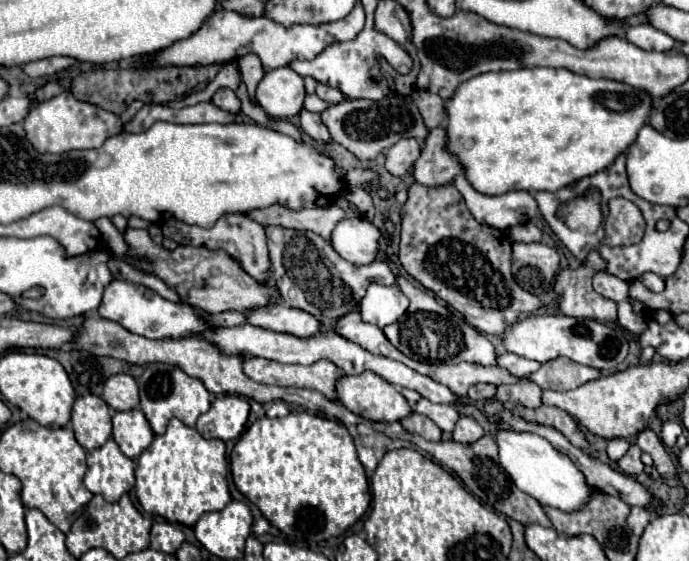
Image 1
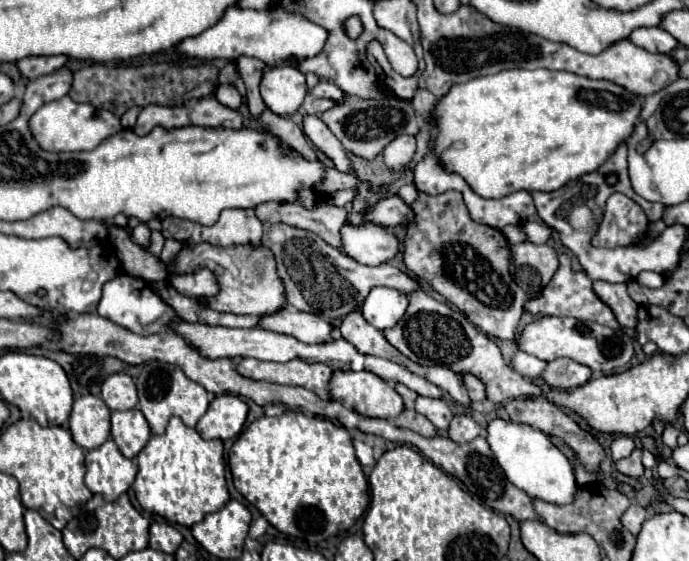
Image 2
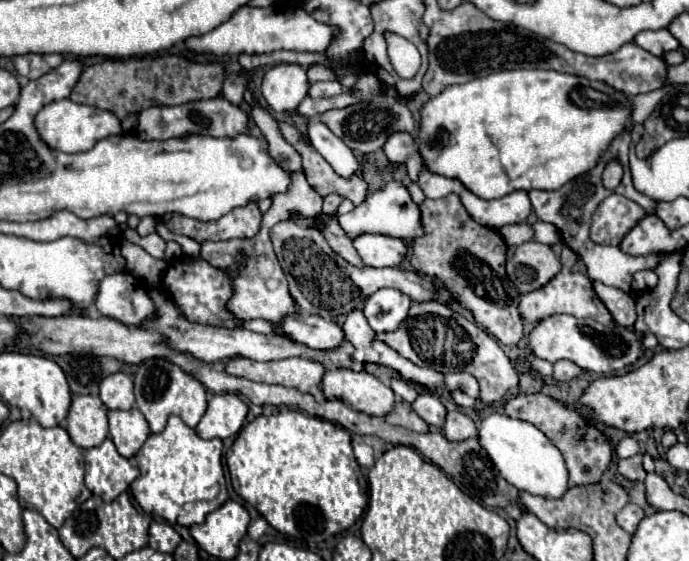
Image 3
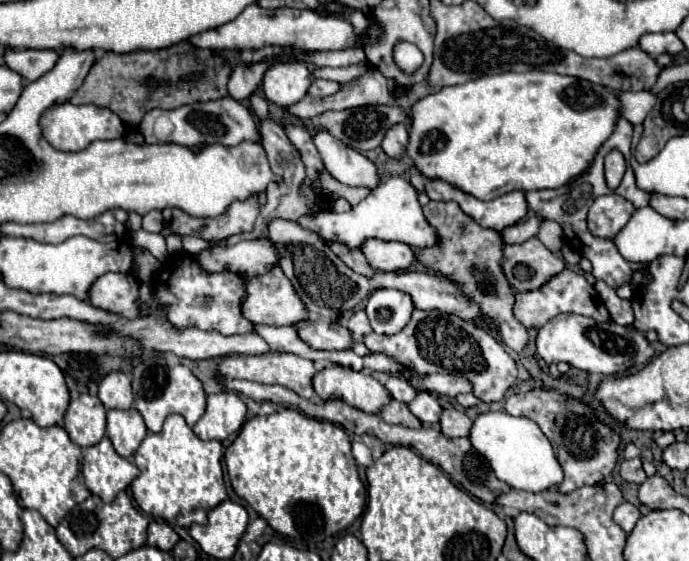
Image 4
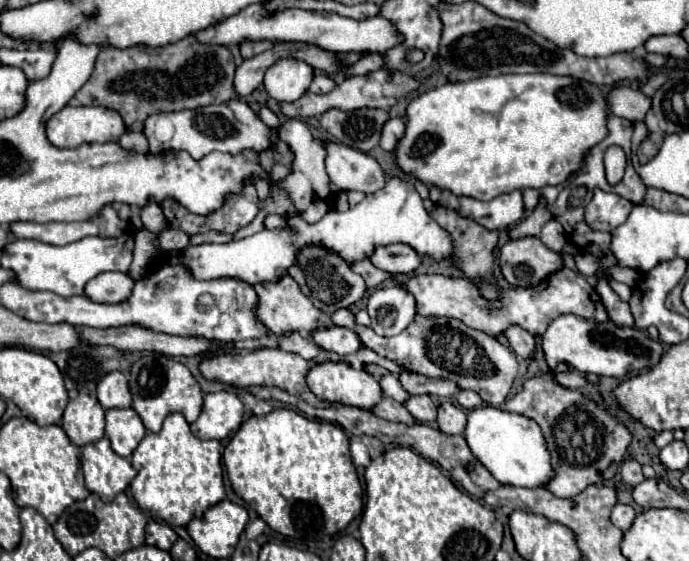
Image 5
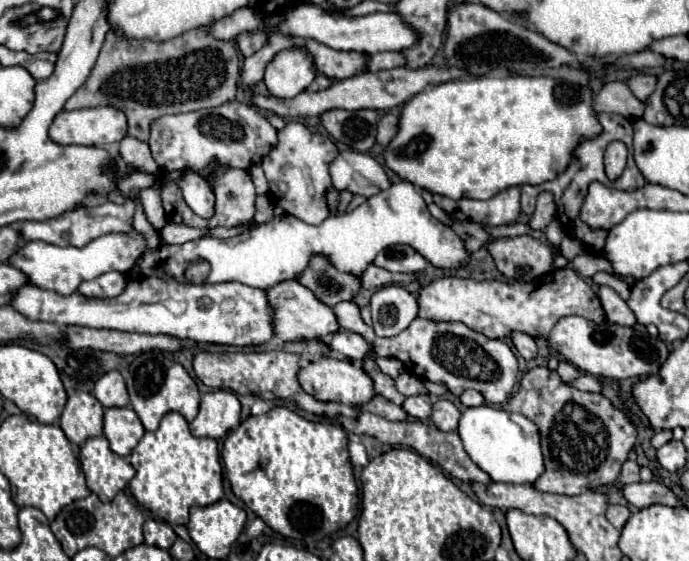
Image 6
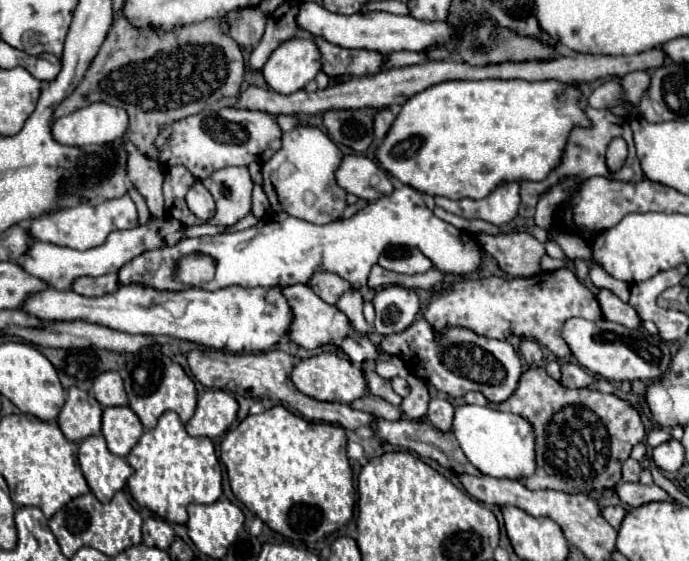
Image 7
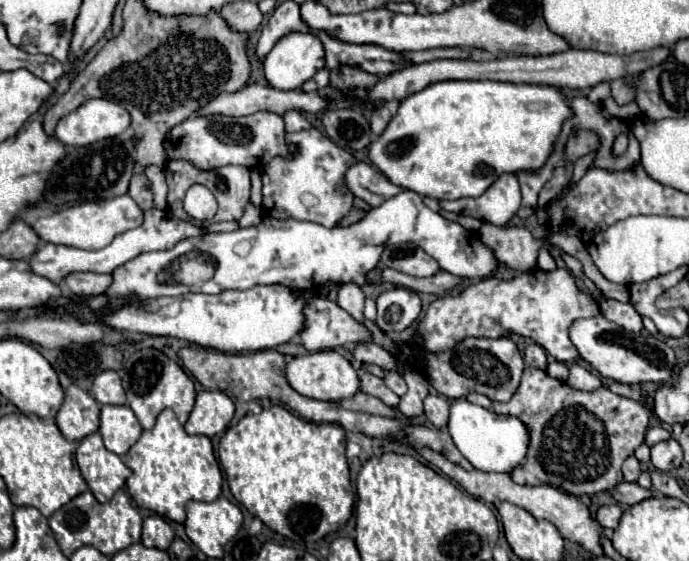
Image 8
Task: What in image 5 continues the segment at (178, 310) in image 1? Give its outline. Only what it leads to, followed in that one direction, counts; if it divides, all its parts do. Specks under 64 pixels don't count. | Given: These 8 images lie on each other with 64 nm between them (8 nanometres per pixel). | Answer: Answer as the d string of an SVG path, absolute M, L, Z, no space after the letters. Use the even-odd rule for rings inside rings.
M104 272L84 286L84 294L94 302L122 302L132 292L132 278L124 272Z

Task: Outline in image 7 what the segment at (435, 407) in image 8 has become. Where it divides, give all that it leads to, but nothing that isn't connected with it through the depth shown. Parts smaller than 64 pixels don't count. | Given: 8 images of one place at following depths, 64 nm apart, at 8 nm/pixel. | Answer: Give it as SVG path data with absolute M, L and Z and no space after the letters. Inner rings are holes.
M432 398L428 406L428 420L438 428L438 430L450 430L452 428L452 416L454 416L454 406L444 400L444 398Z

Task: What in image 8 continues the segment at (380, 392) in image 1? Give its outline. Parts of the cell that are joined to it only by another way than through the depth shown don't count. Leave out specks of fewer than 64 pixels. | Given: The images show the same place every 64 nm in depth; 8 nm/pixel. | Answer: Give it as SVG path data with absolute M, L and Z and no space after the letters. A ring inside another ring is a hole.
M334 350L310 352L304 356L294 356L286 362L286 378L288 384L302 396L316 398L316 400L342 400L350 398L358 392L358 376L352 364Z

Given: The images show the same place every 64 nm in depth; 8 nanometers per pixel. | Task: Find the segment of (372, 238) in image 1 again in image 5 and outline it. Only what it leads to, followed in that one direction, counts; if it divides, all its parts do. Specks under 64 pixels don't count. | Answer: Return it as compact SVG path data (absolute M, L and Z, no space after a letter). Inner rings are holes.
M408 244L380 246L380 248L376 248L370 262L376 268L386 270L390 274L414 274L416 268L422 264L416 250L412 250Z

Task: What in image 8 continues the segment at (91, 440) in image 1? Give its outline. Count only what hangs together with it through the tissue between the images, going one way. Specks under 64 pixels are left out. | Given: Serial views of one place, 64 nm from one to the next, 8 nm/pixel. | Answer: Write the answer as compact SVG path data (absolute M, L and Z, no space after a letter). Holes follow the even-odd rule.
M70 386L56 414L56 426L60 428L66 440L74 442L98 430L100 426L98 416L100 416L100 404L86 390Z

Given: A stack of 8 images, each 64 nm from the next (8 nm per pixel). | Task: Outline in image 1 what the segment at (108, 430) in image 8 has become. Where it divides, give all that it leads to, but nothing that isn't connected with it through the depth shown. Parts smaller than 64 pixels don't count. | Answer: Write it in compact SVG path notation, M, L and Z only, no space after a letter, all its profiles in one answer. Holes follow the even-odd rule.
M140 408L128 412L114 412L112 424L114 424L112 430L114 442L132 460L136 460L154 440L154 432Z

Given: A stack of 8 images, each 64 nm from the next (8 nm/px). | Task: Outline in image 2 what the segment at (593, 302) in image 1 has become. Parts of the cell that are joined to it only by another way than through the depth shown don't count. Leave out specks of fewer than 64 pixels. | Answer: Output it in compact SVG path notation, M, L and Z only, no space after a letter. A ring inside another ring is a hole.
M562 254L560 268L554 274L552 282L538 296L528 298L524 308L532 316L548 316L548 314L552 314L552 316L572 316L572 318L580 318L580 320L594 320L594 322L600 322L608 328L620 328L612 310L602 300L598 300L598 296L594 294L592 280L586 276L586 272L572 272L570 260L568 260L566 254Z

